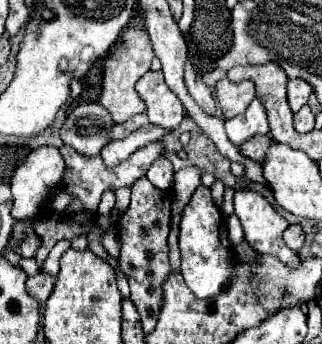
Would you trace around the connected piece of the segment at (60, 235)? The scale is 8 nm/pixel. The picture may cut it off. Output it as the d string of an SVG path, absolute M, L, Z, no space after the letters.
M154 141L154 143L148 143L148 145L140 147L140 151L134 151L124 163L120 163L120 167L104 167L104 161L100 159L100 155L96 155L96 157L78 155L76 149L72 149L72 147L68 147L68 145L62 145L62 147L60 147L60 155L62 155L62 159L64 159L64 175L62 175L62 185L60 185L60 189L66 191L66 193L70 193L70 195L72 195L72 201L70 201L70 205L68 205L64 211L54 211L52 207L46 205L44 211L40 211L40 215L36 217L38 223L34 225L34 231L36 231L36 235L38 235L40 241L42 241L42 245L38 247L36 257L34 257L36 263L38 263L38 267L42 267L44 259L48 257L48 251L50 251L60 239L68 239L68 241L70 241L70 239L74 239L74 237L78 237L78 235L86 235L90 223L92 223L92 221L96 219L96 215L98 215L98 203L100 203L100 197L102 197L104 191L108 191L108 189L116 191L116 189L120 189L120 187L132 185L136 179L140 179L140 177L146 175L148 167L150 167L158 157L162 157L162 153L164 153L162 143Z

